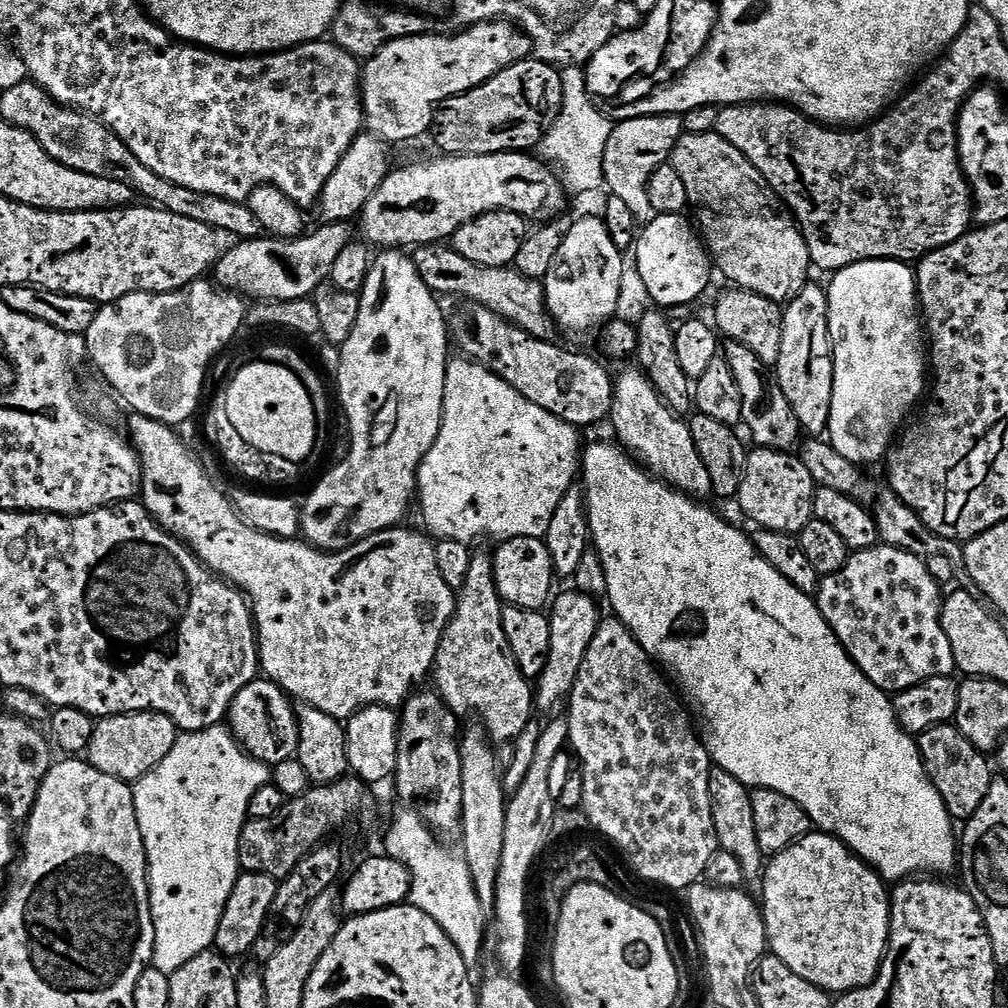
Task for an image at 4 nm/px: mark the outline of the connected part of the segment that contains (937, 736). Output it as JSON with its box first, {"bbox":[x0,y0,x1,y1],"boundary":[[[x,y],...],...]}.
{"bbox":[919,723,994,822],"boundary":[[[955,723],[939,724],[930,730],[919,733],[920,757],[924,763],[926,774],[932,780],[933,786],[942,794],[946,802],[946,810],[952,816],[953,821],[967,822],[982,806],[982,798],[986,798],[986,790],[990,790],[994,773],[988,765],[989,757],[958,730]]]}

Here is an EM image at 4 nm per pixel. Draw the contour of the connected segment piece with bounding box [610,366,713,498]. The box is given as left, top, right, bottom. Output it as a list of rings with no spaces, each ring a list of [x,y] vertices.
[[[639,367],[628,368],[621,376],[615,377],[612,385],[611,424],[616,431],[615,439],[619,447],[639,461],[655,479],[671,484],[677,492],[684,492],[693,498],[713,495],[710,473],[695,445],[689,421],[665,402]]]

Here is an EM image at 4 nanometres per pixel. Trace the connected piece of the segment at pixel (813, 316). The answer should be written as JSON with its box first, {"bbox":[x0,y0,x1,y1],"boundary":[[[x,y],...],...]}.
{"bbox":[775,282,834,438],"boundary":[[[810,282],[797,296],[789,300],[783,309],[784,324],[782,326],[782,342],[778,345],[776,356],[775,383],[782,386],[782,394],[790,402],[794,414],[798,418],[801,429],[809,437],[820,438],[827,433],[830,418],[830,398],[834,386],[834,366],[832,365],[832,343],[828,337],[828,294],[816,282]]]}

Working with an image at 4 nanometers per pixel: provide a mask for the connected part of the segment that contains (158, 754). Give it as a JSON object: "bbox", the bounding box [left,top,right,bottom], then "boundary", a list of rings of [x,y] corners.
{"bbox":[86,712,177,782],"boundary":[[[127,712],[124,716],[105,716],[95,721],[86,759],[95,768],[102,770],[102,774],[135,782],[154,770],[158,762],[162,762],[162,758],[170,754],[177,737],[176,723],[166,718],[166,714]]]}

